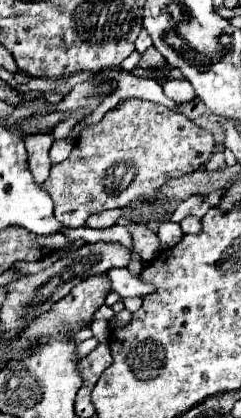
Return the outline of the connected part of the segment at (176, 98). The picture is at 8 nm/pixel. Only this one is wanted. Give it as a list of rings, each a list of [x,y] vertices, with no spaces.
[[[168,79],[168,81],[162,83],[162,87],[164,87],[166,97],[170,97],[176,105],[190,103],[190,101],[196,99],[194,87],[192,87],[190,81],[186,81],[186,79]]]

